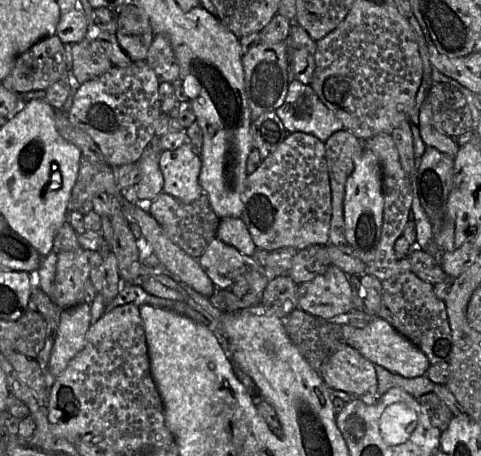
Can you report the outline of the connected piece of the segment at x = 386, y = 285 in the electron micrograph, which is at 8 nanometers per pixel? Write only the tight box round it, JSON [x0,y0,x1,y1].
[377,272,452,365]

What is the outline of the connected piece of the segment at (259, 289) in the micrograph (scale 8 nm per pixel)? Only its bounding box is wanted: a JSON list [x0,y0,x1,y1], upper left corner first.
[198,237,269,303]

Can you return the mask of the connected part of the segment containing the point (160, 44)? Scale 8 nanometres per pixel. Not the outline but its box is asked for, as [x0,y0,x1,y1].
[146,35,180,83]

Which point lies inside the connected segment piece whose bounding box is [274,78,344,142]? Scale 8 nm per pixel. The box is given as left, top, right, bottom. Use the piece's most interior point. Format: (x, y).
(302, 111)

